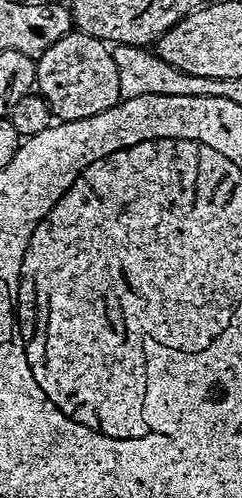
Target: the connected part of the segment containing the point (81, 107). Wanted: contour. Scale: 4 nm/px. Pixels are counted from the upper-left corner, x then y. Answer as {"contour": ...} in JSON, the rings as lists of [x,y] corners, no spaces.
{"contour":[[[63,28],[59,34],[52,36],[52,40],[48,40],[48,44],[44,44],[44,48],[40,48],[40,52],[33,58],[32,74],[37,85],[49,96],[59,119],[90,116],[92,112],[115,101],[116,75],[112,70],[112,60],[108,60],[106,46],[92,36],[84,36],[78,30]]]}

